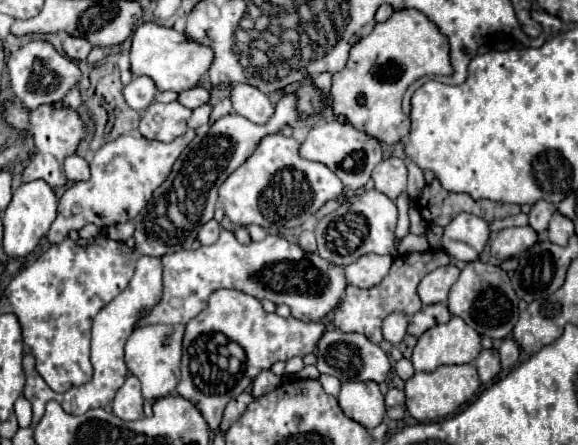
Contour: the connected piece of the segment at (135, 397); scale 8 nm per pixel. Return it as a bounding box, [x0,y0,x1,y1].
[112,376,144,422]

